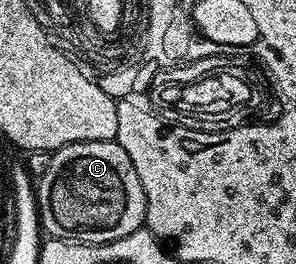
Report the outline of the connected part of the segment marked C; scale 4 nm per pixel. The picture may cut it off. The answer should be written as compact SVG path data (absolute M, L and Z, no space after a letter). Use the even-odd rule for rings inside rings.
M78 141L72 145L62 145L51 153L49 171L38 178L37 196L39 223L48 238L61 241L80 241L86 245L109 243L121 239L133 231L144 228L147 215L147 200L137 179L137 171L119 146L118 141Z

